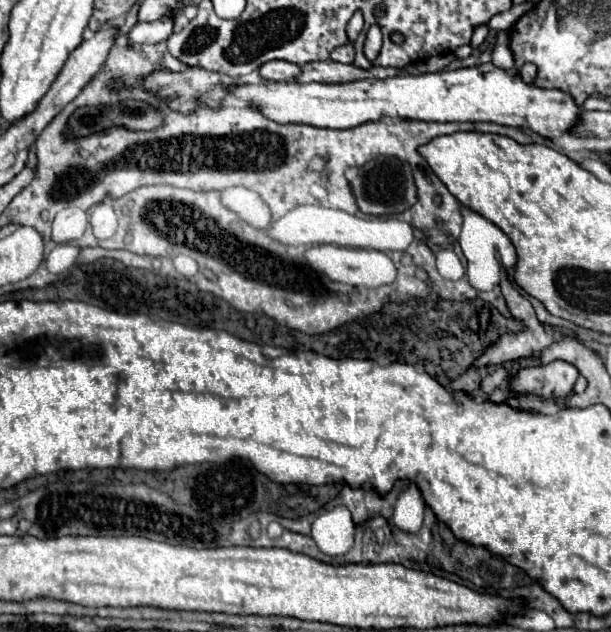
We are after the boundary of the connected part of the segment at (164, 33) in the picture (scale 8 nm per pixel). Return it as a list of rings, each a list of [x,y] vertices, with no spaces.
[[[160,18],[158,22],[148,22],[148,24],[136,24],[130,34],[128,40],[130,44],[158,44],[164,42],[174,28],[174,18]]]

